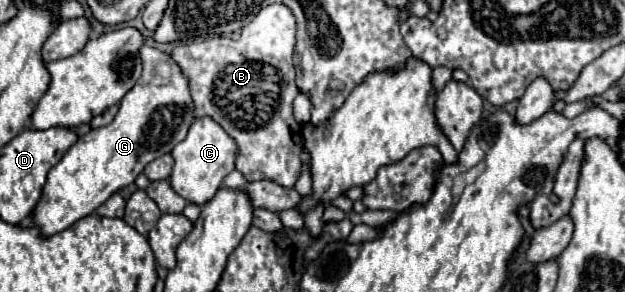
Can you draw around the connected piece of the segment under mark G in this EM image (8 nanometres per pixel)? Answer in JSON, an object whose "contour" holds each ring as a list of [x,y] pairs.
{"contour":[[[148,45],[140,49],[140,57],[144,63],[144,71],[136,81],[136,85],[122,97],[120,109],[112,119],[112,123],[100,129],[90,129],[68,149],[68,153],[60,159],[60,163],[50,169],[42,199],[34,209],[34,225],[42,229],[44,237],[64,231],[78,219],[94,213],[96,207],[100,207],[112,193],[134,183],[134,179],[144,171],[144,167],[156,157],[170,153],[186,137],[190,125],[194,123],[196,117],[194,117],[192,97],[188,93],[188,77],[180,73],[180,65],[176,65],[176,61],[172,61],[170,55]]]}

